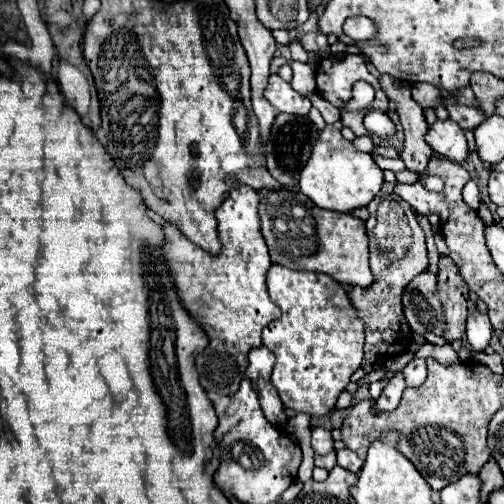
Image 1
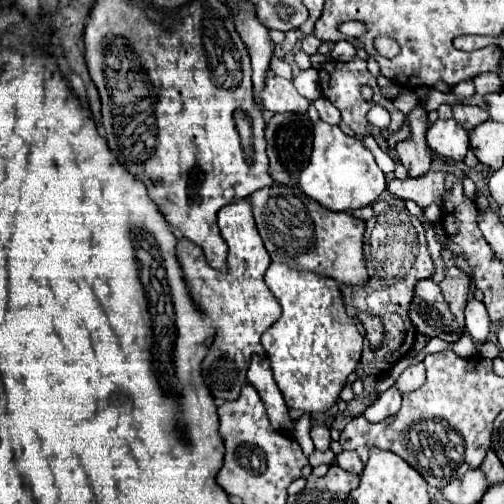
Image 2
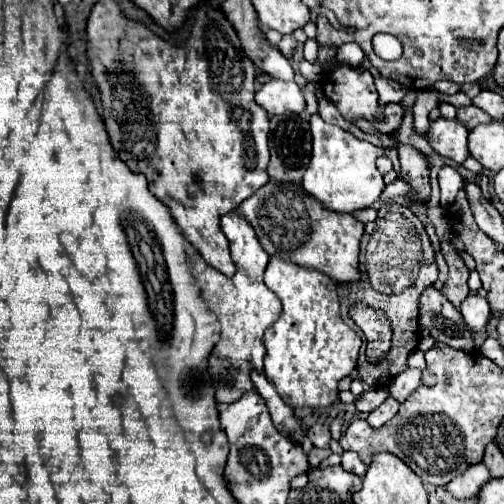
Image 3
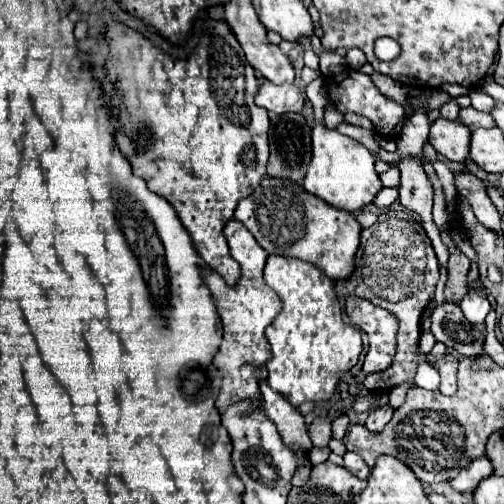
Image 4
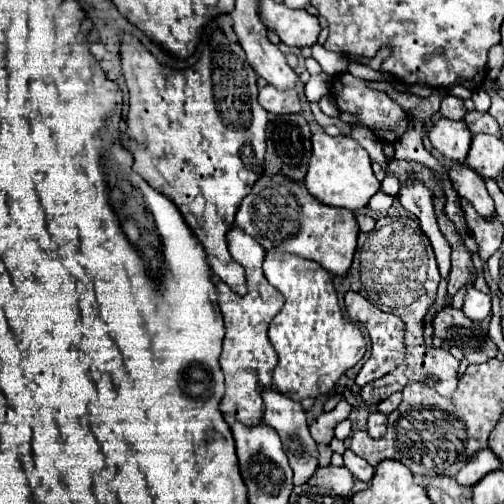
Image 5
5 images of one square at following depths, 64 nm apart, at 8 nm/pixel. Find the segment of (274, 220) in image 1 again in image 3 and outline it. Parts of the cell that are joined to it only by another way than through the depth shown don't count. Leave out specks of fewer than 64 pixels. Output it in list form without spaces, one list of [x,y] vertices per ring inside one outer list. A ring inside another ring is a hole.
[[[270,180],[250,198],[246,198],[236,212],[242,212],[242,216],[250,222],[262,248],[270,256],[320,270],[334,282],[354,282],[360,278],[358,254],[364,224],[352,214],[328,210],[314,196],[304,192],[302,186],[294,182]]]

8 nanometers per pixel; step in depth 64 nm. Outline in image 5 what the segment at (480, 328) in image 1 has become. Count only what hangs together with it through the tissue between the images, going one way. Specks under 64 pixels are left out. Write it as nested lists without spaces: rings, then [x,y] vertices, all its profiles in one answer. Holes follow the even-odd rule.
[[[470,286],[466,290],[466,298],[464,298],[464,308],[462,310],[474,322],[482,322],[490,314],[490,294],[484,294],[484,292],[476,290],[474,286]]]

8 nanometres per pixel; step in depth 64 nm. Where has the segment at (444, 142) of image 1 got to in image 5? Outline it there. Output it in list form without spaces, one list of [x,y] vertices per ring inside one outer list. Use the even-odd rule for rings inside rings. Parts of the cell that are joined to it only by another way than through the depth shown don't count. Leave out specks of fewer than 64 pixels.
[[[440,118],[436,124],[432,124],[428,136],[430,136],[432,146],[446,158],[460,162],[460,164],[466,160],[468,148],[472,142],[472,134],[468,126],[464,124],[464,120],[454,122],[448,118]]]

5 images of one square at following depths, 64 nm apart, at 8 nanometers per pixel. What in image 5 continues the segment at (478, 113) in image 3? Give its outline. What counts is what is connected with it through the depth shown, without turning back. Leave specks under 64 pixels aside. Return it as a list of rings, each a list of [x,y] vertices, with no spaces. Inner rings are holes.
[[[468,112],[466,116],[464,116],[464,122],[468,124],[468,128],[470,128],[470,132],[472,134],[480,134],[480,132],[484,132],[484,134],[492,134],[492,136],[500,136],[500,126],[498,126],[498,122],[488,114],[488,112]]]

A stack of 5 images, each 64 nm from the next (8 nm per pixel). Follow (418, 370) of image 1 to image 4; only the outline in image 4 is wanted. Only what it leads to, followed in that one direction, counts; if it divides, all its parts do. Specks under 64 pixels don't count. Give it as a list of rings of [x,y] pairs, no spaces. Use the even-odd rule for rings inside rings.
[[[406,382],[404,386],[392,388],[392,392],[388,394],[388,406],[396,410],[396,408],[398,408],[398,406],[400,406],[400,404],[406,400],[406,390],[408,390],[412,384],[414,384],[414,382]]]

